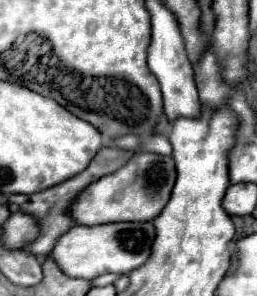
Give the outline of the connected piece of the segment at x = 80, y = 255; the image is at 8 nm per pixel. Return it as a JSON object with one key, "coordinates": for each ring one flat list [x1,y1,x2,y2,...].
{"coordinates":[[105,223,105,225,73,225,61,239,57,239,51,259,67,277,93,279,103,273,129,273,143,265,149,257,155,237,153,223]]}

